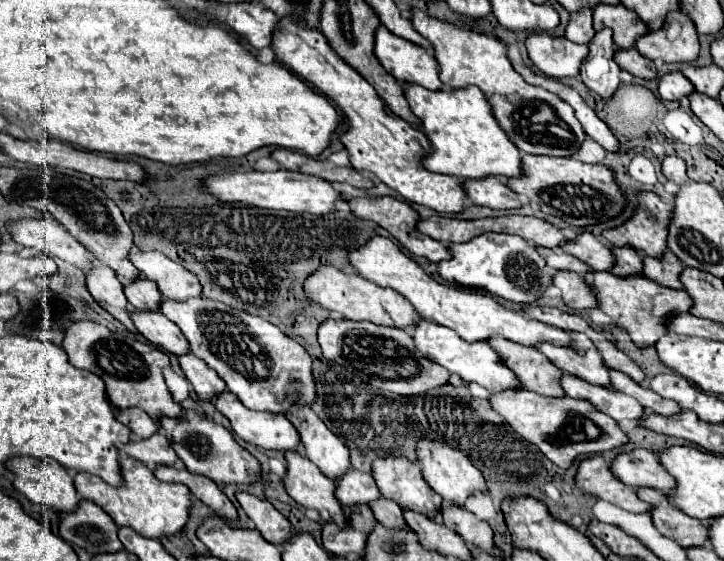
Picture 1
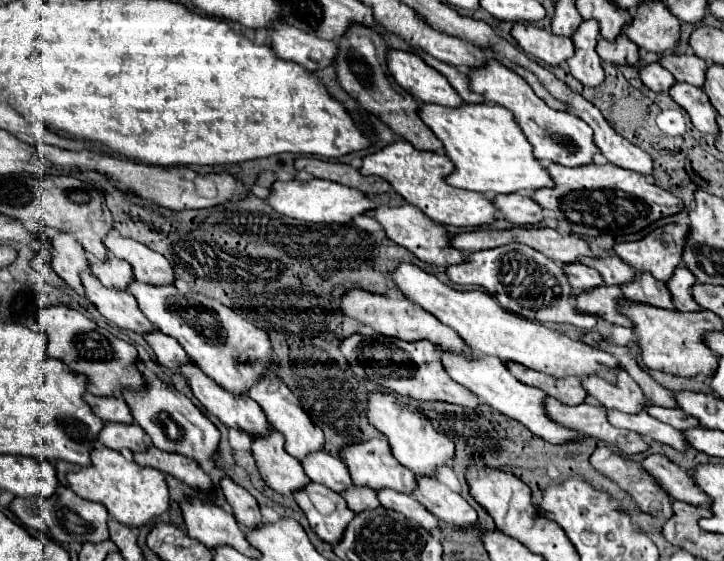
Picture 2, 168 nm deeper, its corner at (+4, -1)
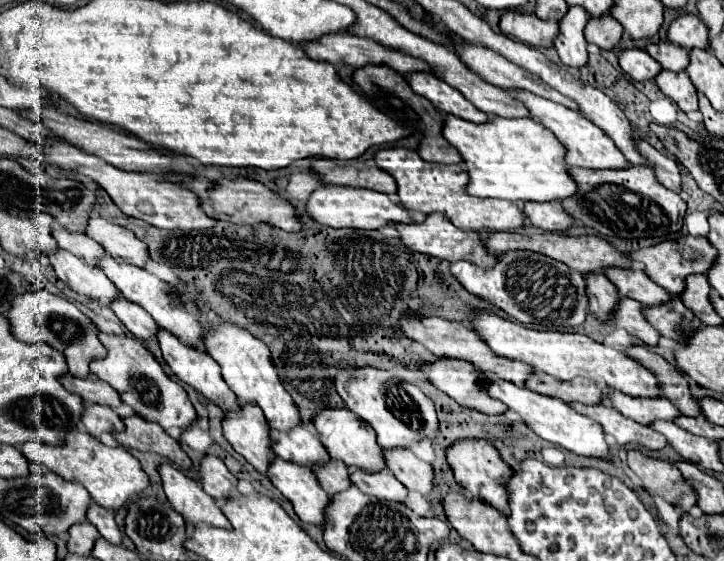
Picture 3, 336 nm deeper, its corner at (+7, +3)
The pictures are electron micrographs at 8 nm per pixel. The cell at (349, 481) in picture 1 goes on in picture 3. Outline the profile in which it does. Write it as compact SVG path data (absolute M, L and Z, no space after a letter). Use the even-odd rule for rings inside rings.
M295 426L287 432L271 430L269 438L273 452L283 460L311 466L315 462L327 462L329 458L327 450L323 450L323 444L303 426Z

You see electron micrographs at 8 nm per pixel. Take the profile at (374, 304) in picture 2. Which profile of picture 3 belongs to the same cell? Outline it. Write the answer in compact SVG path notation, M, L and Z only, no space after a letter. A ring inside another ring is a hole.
M403 318L401 322L401 330L405 332L405 336L409 336L415 342L421 342L431 354L435 354L437 358L455 358L455 360L467 360L475 366L479 366L479 370L483 374L487 374L489 378L495 380L507 380L513 382L517 386L525 386L527 378L533 374L533 368L527 366L525 362L519 360L509 360L503 356L497 356L487 344L485 340L471 328L467 328L461 322L449 322L443 318Z

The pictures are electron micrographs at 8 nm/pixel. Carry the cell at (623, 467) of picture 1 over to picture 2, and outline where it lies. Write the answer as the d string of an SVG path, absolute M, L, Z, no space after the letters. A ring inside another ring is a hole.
M650 454L650 456L642 458L638 464L644 472L648 472L658 482L658 486L662 486L662 490L670 498L682 500L682 502L694 504L694 506L708 506L706 496L698 490L698 486L694 486L694 482L690 482L688 472L678 468L666 456Z

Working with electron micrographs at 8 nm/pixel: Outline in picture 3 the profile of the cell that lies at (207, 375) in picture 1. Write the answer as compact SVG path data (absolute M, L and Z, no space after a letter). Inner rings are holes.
M123 296L115 298L109 302L109 308L115 312L115 316L123 322L123 326L139 340L149 340L155 338L159 326L155 324L155 320L137 304L131 304L129 300L125 300Z

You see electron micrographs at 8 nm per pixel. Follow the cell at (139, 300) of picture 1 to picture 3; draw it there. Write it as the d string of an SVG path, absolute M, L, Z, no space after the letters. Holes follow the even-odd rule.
M63 228L53 232L53 238L57 240L57 246L63 250L69 250L71 254L83 258L87 264L95 266L95 258L99 258L99 254L105 254L105 250L91 238L87 238L85 234L75 234L75 232L67 232Z

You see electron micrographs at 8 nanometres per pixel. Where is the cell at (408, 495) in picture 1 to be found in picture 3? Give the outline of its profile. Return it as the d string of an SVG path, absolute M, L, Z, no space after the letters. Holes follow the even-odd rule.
M321 410L311 420L319 432L321 444L325 446L331 458L343 460L347 468L363 468L363 470L383 470L385 468L383 452L377 444L375 430L371 430L371 426L367 426L361 418L355 418L355 414L351 414L349 410Z

